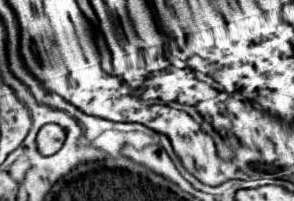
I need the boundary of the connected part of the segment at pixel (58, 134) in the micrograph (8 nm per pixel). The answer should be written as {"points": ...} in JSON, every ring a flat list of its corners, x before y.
{"points":[[48,123,38,131,38,137,36,137,38,151,42,155,54,155,62,147,64,139,66,139,66,129,62,129,56,123]]}

